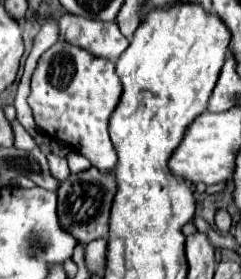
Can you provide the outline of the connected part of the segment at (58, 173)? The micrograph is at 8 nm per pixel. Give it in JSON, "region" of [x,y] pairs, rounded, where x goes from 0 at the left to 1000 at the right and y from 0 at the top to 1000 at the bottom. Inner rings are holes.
{"region":[[[207,548],[207,556],[199,556],[199,577],[207,577],[207,613],[216,613],[216,627],[224,627],[241,649],[282,642],[290,606],[282,606],[282,584],[274,584],[266,563],[232,563],[232,556]]]}

